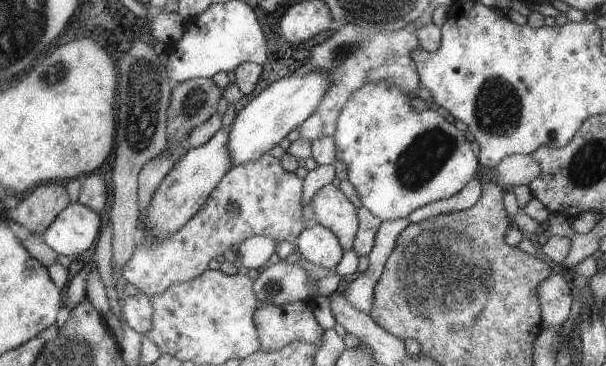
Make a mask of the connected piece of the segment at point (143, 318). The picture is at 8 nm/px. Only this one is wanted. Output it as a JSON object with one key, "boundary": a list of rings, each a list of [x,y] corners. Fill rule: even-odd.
{"boundary":[[[125,293],[121,295],[121,305],[123,305],[123,321],[137,329],[139,333],[147,335],[153,329],[153,315],[155,315],[155,305],[153,305],[153,297],[147,293],[135,295],[135,297],[125,297]]]}

